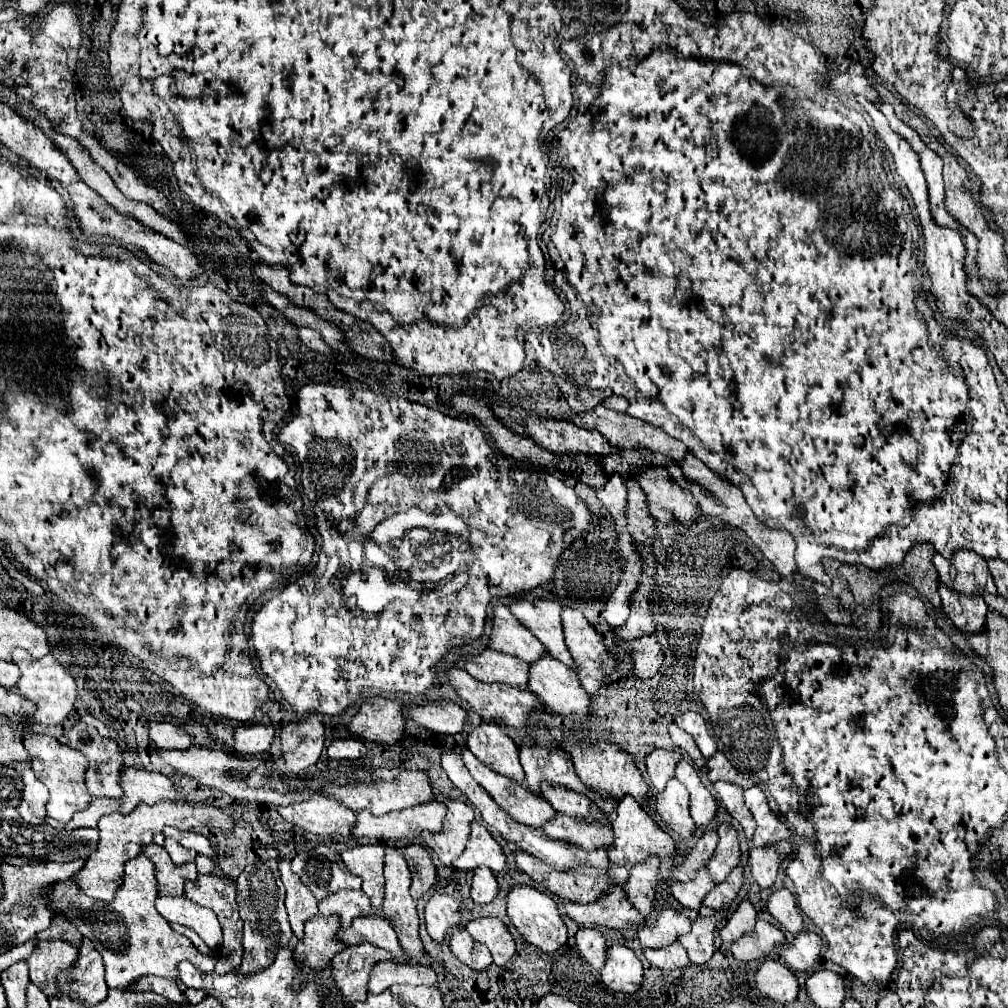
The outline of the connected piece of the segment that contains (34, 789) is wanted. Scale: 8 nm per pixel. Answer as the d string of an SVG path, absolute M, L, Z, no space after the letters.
M21 767L19 773L21 773L21 783L25 785L23 787L23 801L17 807L19 815L29 825L45 823L45 803L49 799L47 787L33 775L31 767Z

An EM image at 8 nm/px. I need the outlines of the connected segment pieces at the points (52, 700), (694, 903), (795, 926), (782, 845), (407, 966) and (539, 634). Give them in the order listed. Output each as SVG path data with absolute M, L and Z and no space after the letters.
M15 649L13 651L13 663L21 671L19 683L15 685L15 693L19 693L27 701L35 703L33 721L35 723L43 723L43 725L61 723L69 715L69 711L73 709L73 703L75 703L75 697L77 697L77 687L75 687L73 677L55 661L53 655L45 655L41 659L33 659L27 651Z
M699 869L695 873L695 879L689 881L689 883L671 883L669 891L671 895L687 909L699 909L701 907L701 901L703 897L715 887L715 883L709 879L707 871L705 869Z
M777 889L767 901L767 909L785 931L789 931L789 933L801 931L803 917L801 917L795 897L789 889Z
M789 841L771 843L767 847L751 847L749 849L749 869L753 879L761 887L771 887L779 869L779 863L791 853Z
M379 961L375 969L371 969L371 979L367 985L369 995L383 993L395 983L411 983L411 985L435 985L435 973L431 967L421 963L393 963L393 961Z
M517 599L511 601L509 611L547 647L555 659L567 667L575 667L561 631L561 605L551 599Z

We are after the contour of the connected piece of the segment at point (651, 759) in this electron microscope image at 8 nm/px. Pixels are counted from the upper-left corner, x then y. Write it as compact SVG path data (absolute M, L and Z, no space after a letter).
M653 749L647 757L645 757L645 765L647 765L647 775L649 775L649 783L651 787L661 793L665 789L665 783L673 777L675 771L675 763L683 759L683 753L677 749Z

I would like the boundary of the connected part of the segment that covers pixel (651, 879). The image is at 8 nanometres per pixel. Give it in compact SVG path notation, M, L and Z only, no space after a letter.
M655 855L629 869L629 877L627 883L623 885L623 891L629 903L635 905L635 909L639 909L643 917L651 913L651 901L657 883L659 883L659 859Z

